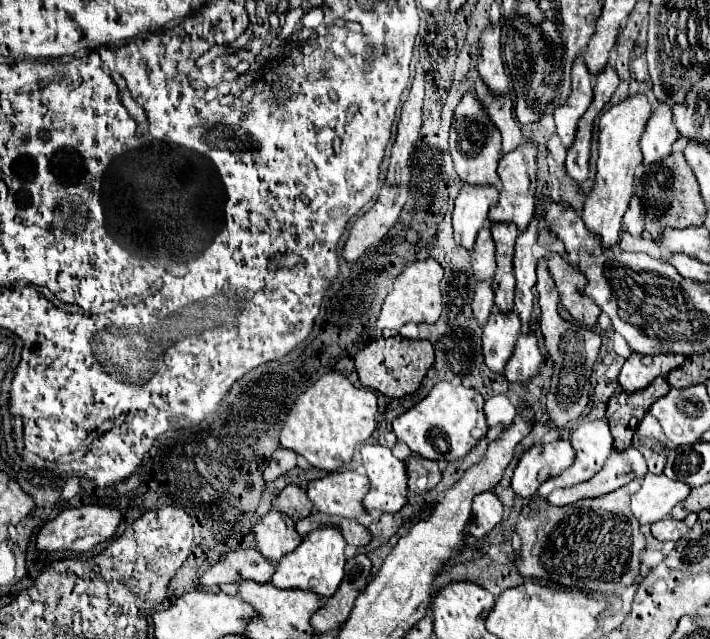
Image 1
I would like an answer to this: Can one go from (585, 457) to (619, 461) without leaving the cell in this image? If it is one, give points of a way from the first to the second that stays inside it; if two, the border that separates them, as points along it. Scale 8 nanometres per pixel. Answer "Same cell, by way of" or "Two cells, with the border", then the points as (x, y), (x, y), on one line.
Two cells, with the border (547, 497), (555, 489), (569, 488), (596, 476), (606, 465), (613, 449)

